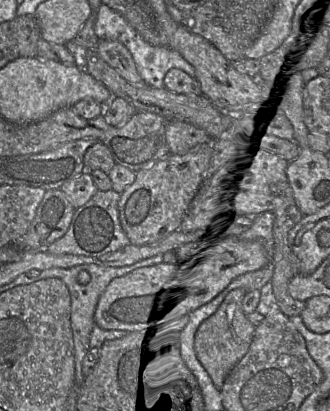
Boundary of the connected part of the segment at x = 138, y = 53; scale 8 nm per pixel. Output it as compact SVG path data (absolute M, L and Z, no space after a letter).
M125 21L125 23L129 24L137 34L133 39L128 39L129 47L127 44L124 44L124 46L131 52L138 73L148 86L157 89L165 88L165 76L174 68L183 70L188 75L196 77L195 68L178 51L168 47L151 45L142 38L139 32L128 21Z

